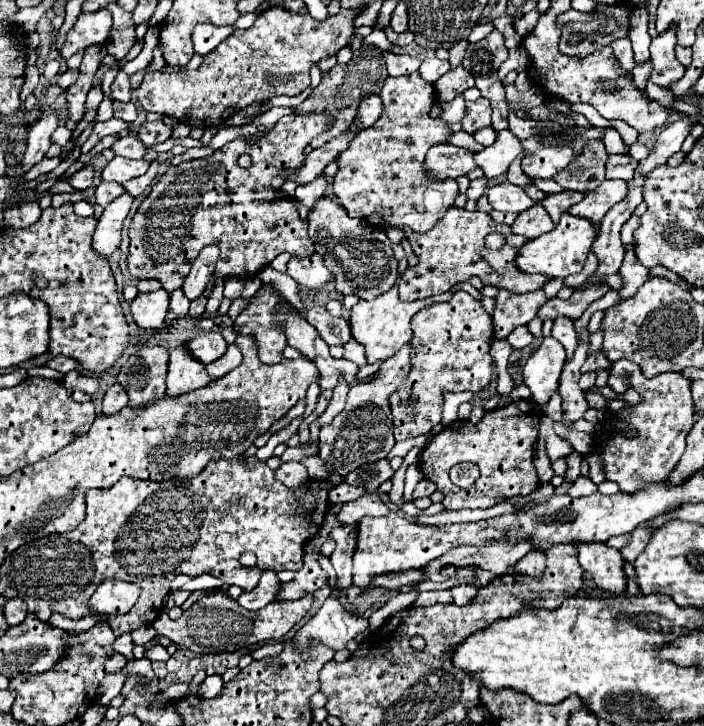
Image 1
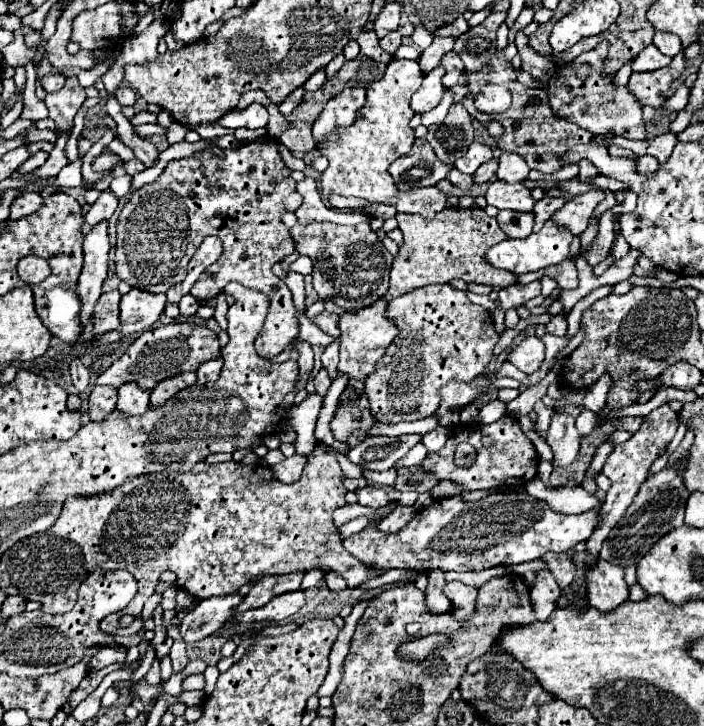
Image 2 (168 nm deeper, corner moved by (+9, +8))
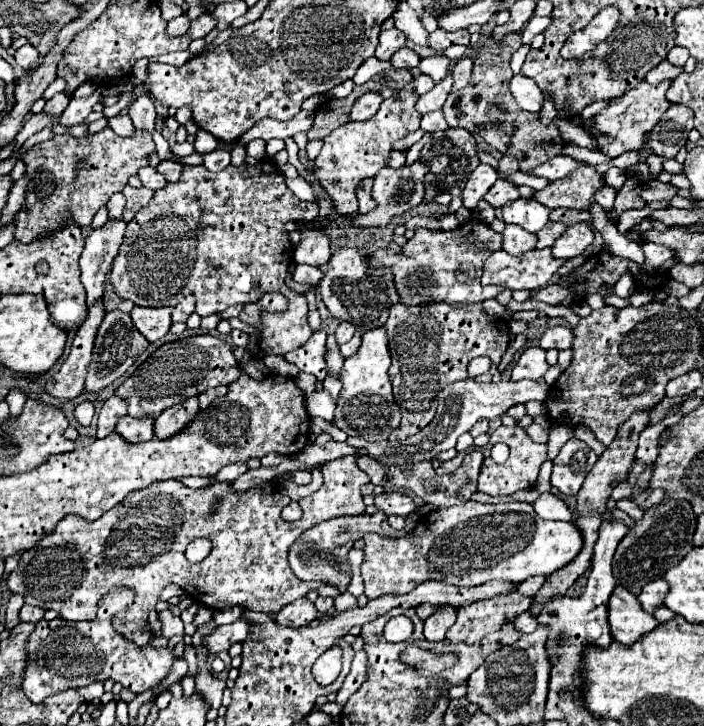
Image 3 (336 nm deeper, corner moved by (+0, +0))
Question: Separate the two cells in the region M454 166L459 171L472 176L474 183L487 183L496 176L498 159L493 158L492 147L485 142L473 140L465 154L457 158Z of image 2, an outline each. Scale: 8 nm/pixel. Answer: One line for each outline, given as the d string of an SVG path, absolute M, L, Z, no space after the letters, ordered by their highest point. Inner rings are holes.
M473 140L473 143L469 145L465 154L457 158L454 166L459 171L473 176L473 173L475 173L475 170L478 169L480 165L488 163L488 161L491 160L494 160L492 147L485 144L485 142L481 143L480 141Z
M498 159L488 161L480 165L478 169L473 173L472 180L474 183L487 183L494 180L498 168Z

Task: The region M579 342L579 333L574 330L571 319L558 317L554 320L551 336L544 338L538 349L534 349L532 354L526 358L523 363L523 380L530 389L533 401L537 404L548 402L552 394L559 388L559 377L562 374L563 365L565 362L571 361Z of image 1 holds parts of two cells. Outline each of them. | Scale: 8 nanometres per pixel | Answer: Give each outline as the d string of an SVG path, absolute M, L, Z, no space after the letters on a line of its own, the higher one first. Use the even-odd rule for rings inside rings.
M558 317L554 320L551 337L564 346L566 362L571 361L580 342L579 333L574 330L574 325L568 317Z
M548 336L541 341L538 349L534 349L532 354L524 361L523 380L527 388L530 389L533 401L537 404L549 401L552 394L559 388L559 377L562 374L563 365L566 362L566 350L553 337Z

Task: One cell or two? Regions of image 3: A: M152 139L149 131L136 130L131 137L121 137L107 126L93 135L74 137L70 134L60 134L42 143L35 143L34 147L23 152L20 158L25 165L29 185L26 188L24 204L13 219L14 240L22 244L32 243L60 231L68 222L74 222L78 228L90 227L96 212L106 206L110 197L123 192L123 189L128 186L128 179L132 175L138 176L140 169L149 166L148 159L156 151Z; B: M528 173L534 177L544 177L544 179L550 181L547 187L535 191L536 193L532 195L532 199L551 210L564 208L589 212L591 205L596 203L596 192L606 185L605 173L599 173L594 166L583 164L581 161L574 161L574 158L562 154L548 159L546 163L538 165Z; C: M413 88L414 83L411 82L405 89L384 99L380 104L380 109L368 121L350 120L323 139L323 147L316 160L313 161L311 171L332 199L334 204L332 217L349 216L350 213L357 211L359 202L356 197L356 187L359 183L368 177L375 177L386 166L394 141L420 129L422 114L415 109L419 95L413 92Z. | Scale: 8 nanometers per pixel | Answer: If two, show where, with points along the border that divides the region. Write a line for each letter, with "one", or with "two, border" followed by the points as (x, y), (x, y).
A: one
B: two, border (583, 164), (575, 167), (562, 178), (550, 182)
C: one

